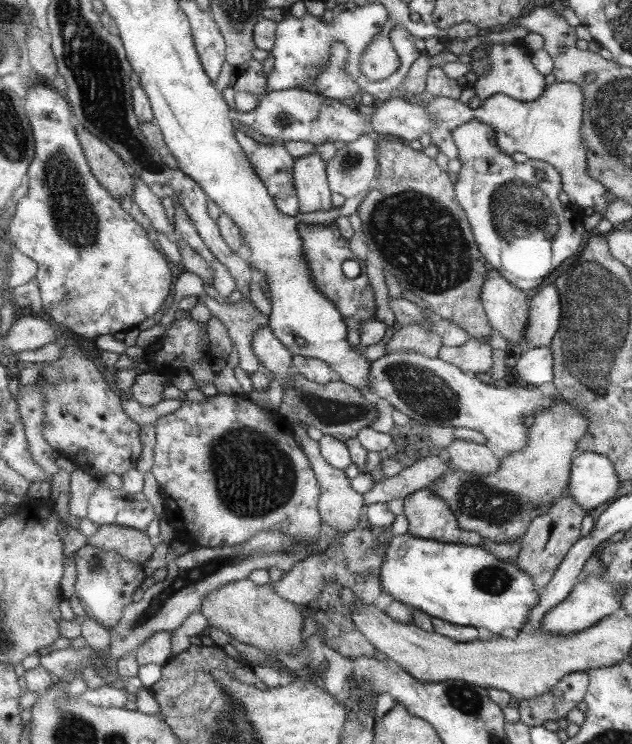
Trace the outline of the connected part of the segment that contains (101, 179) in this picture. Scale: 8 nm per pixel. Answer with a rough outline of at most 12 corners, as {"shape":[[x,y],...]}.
{"shape":[[81,125],[92,176],[115,200],[132,198],[120,156]]}

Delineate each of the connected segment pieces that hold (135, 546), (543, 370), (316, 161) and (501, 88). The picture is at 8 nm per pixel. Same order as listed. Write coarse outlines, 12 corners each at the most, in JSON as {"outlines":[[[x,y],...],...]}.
{"outlines":[[[97,526],[86,545],[142,564],[154,551],[144,532]],[[552,349],[523,350],[514,368],[528,384],[552,380]],[[295,158],[299,213],[332,207],[325,164]],[[520,43],[490,44],[469,62],[473,91],[537,100],[544,77]]]}

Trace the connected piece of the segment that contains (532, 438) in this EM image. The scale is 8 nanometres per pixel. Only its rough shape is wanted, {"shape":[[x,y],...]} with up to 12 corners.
{"shape":[[559,394],[493,474],[427,486],[459,528],[509,543],[567,494],[588,420]]}

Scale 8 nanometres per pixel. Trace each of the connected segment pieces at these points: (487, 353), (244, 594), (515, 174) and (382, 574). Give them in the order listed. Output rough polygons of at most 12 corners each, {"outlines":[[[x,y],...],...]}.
{"outlines":[[[483,339],[443,346],[439,360],[483,378],[491,367],[491,347]],[[269,583],[204,598],[208,626],[269,654],[304,642],[300,608]],[[456,126],[456,199],[518,289],[585,248],[561,176]],[[386,544],[383,592],[499,636],[540,599],[481,546]]]}

